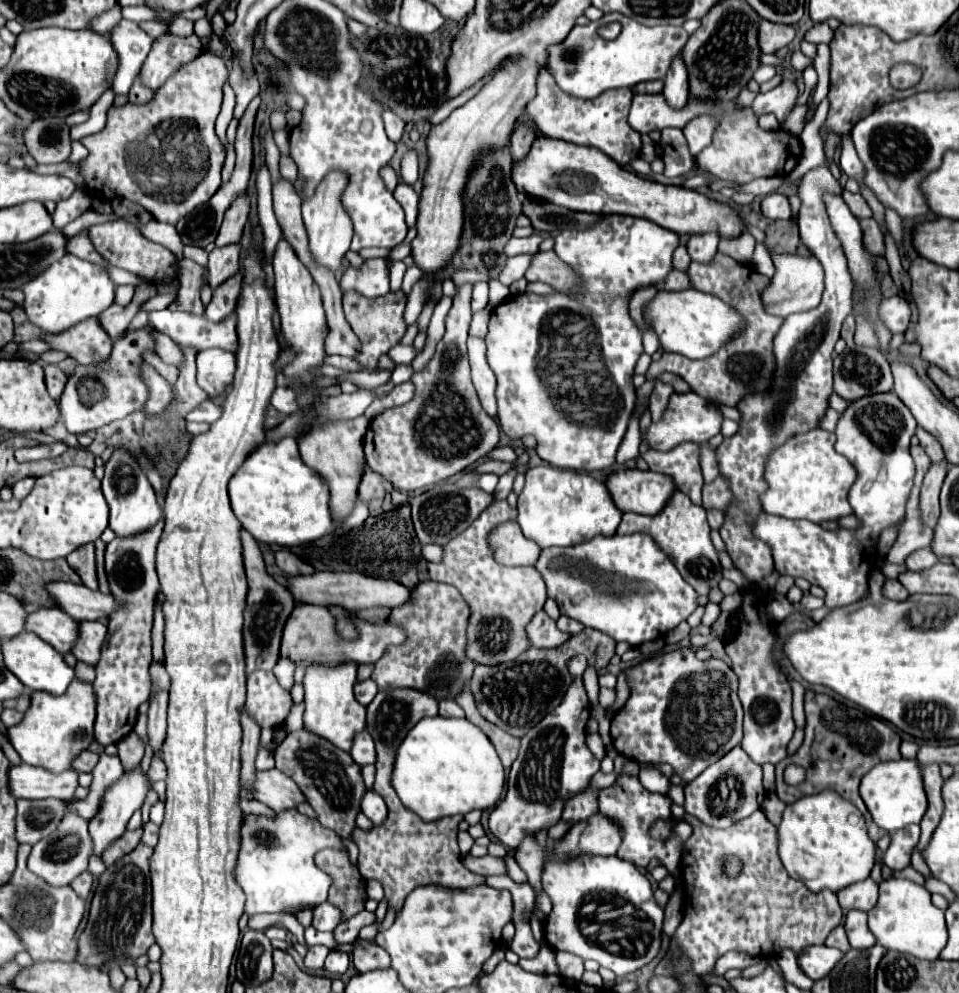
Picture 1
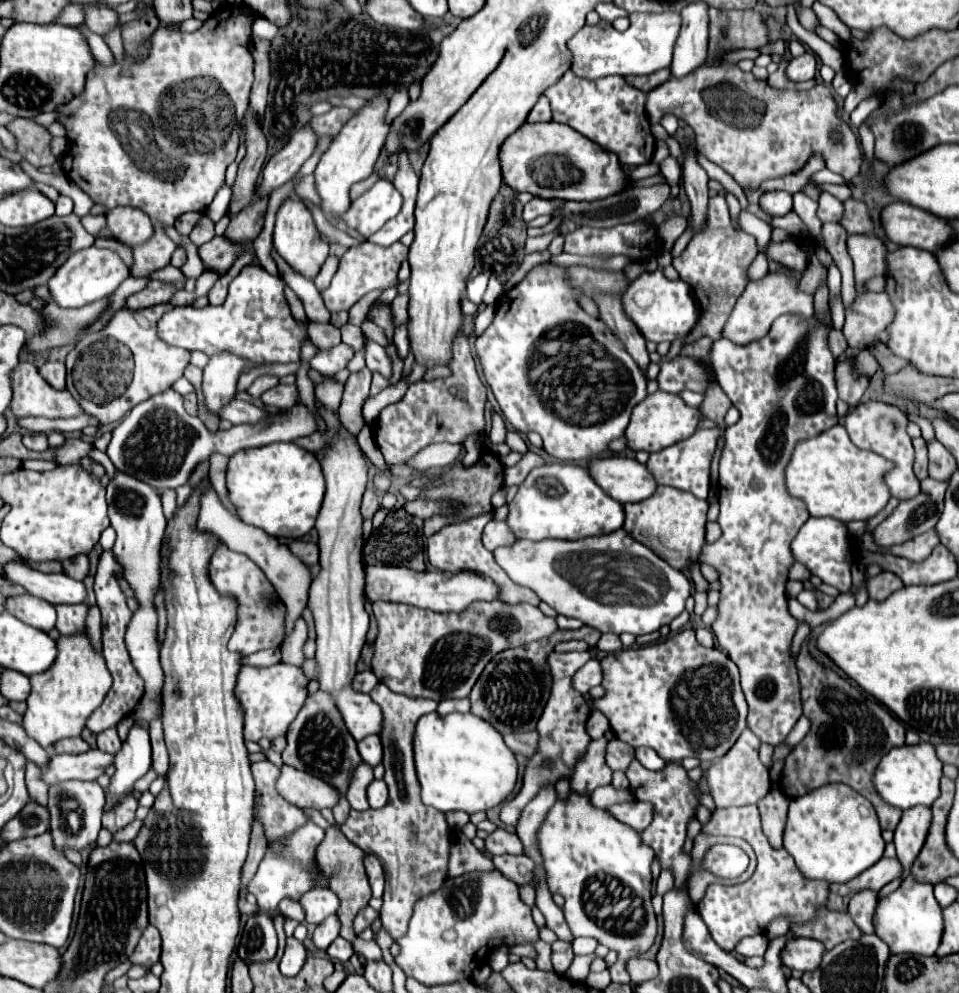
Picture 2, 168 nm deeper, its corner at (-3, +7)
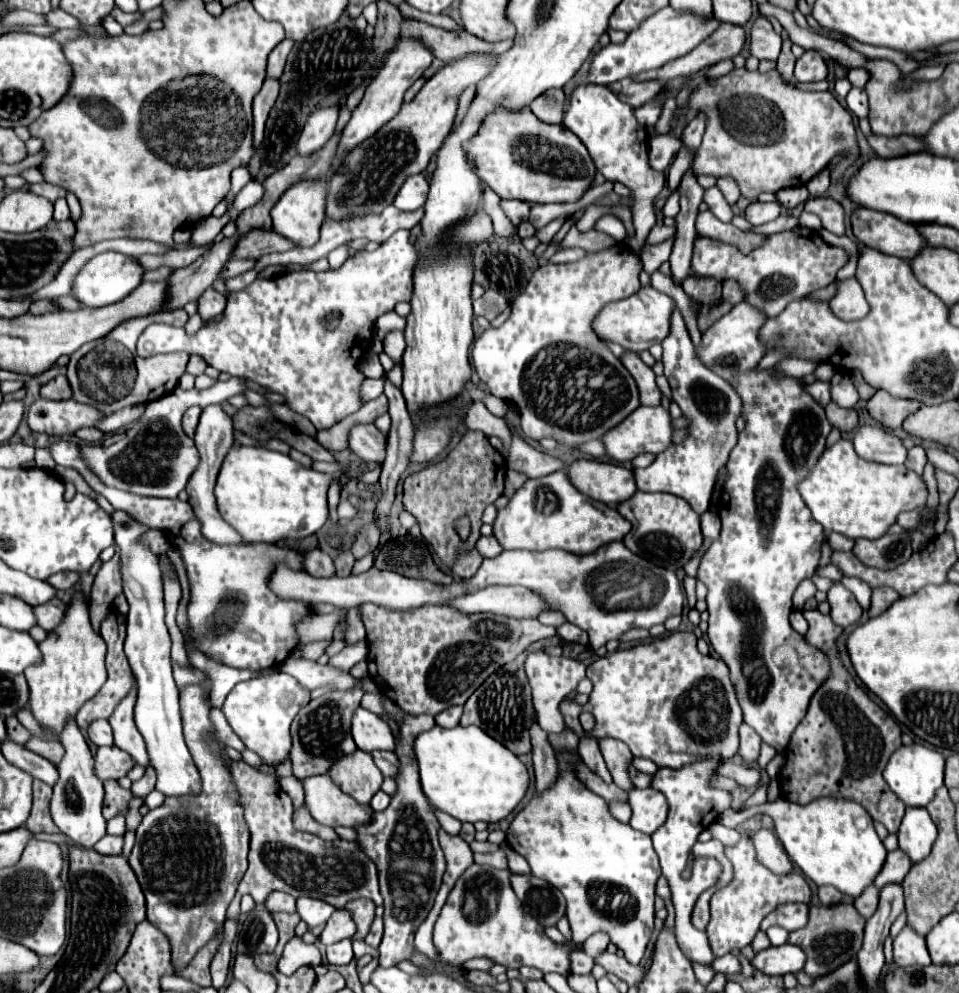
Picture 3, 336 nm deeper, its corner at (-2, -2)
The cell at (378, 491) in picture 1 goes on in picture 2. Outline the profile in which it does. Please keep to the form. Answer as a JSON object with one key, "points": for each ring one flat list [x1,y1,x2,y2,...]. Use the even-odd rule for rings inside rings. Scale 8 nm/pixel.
{"points":[[368,487,366,493,364,493,364,499,362,499,362,517,364,517,364,519,372,517,378,507,380,507,378,495,376,495,376,491,374,491,372,487]]}

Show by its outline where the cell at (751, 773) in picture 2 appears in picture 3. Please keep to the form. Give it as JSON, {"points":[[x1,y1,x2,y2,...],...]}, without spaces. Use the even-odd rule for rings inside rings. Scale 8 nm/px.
{"points":[[743,722,741,728,739,728,739,738,741,738,741,748,739,748,741,756,743,756,747,762,757,760,757,756,759,756,759,746,761,746,759,734,757,734,749,724]]}

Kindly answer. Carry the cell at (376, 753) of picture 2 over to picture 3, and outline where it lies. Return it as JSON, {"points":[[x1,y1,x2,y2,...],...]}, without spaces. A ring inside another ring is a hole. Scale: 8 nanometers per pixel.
{"points":[[375,750,371,752,377,768,383,772,383,776,395,778,395,772,399,772,399,758,395,756,395,752,385,752,385,750]]}

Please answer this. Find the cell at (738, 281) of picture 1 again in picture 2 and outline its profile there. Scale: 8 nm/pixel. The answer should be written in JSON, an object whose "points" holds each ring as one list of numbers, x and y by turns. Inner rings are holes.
{"points":[[716,195,710,199,708,205,708,225,702,233,698,233,694,239,690,239,688,247,682,251,680,257,672,261,674,269,680,273,680,279,688,281,694,289,698,303,700,303,700,321,696,323,694,331,684,339,684,345,690,345,698,341,700,337,710,337,712,341,722,337,724,323,728,321,728,315,732,313,732,307,736,305,736,299,744,293,744,287,748,285,748,267,752,259,758,255,756,239,752,235,734,231,728,215,728,205,722,195]]}

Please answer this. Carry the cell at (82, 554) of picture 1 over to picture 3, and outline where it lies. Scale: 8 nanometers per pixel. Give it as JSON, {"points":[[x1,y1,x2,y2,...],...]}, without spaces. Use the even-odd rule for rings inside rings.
{"points":[[59,572,59,574,51,576,47,582,51,582,53,588,57,588,57,590,69,590,75,586,77,580,79,580,79,574,75,574,75,572]]}

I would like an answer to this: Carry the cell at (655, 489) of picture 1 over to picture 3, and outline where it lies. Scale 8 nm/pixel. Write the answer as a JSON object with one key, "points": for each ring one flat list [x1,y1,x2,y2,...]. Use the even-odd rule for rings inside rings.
{"points":[[581,458,567,466,567,476,579,492,609,506,615,506,637,492,633,472,617,464]]}

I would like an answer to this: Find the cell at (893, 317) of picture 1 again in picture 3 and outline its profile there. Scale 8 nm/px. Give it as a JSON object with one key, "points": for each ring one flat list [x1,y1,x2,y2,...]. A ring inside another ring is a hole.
{"points":[[849,278,849,280,841,280,841,282,837,280,835,286,837,286,835,296,829,300,835,316,839,316,845,322,865,318,869,312,869,304,863,296,863,290,861,290,857,278]]}

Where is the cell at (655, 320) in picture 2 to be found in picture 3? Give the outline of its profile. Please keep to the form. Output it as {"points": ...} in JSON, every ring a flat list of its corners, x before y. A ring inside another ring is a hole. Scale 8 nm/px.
{"points":[[647,286,625,300,605,304,593,320,593,332,599,336,599,340,621,344,625,350,639,354,643,350,649,350,651,344,663,342,663,338,669,334,669,314,673,308,675,302,667,294]]}

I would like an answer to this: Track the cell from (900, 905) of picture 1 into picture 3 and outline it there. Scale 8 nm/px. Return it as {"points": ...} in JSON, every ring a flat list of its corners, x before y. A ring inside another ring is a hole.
{"points":[[905,926,893,940,893,960,897,966,929,966,931,958,927,952,925,938]]}

